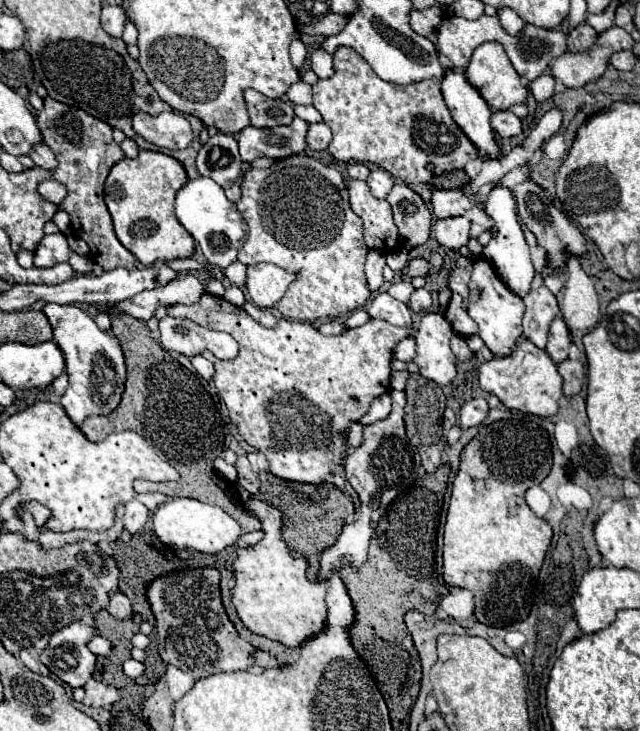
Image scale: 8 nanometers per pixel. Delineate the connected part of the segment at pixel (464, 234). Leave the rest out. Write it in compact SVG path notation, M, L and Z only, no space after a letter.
M465 216L445 218L435 224L435 238L441 246L459 250L469 242L469 228L471 228L471 222Z

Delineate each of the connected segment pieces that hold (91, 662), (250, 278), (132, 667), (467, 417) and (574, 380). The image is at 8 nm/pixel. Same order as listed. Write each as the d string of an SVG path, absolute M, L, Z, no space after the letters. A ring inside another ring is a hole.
M83 620L69 624L67 628L55 632L47 644L47 648L41 654L41 662L63 682L67 682L71 688L85 686L85 682L91 678L97 656L87 648L87 642L97 634L97 628L93 624L85 624Z
M255 264L247 268L245 286L259 308L271 308L273 304L277 304L291 282L293 274L273 264Z
M127 660L125 664L123 664L123 670L125 670L125 674L129 676L129 678L137 678L137 676L141 676L143 674L143 670L145 670L145 666L141 664L141 662L137 662L137 660Z
M473 398L469 402L465 402L465 406L459 412L459 424L461 428L471 428L471 426L479 426L489 414L489 406L485 398Z
M563 360L557 368L559 368L559 374L565 380L565 384L563 384L565 396L579 394L581 388L583 388L583 380L585 380L583 364L579 360Z

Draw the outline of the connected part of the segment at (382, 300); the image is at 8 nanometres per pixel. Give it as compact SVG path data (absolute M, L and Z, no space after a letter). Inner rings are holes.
M387 292L377 294L371 306L367 308L367 312L371 318L381 318L393 326L413 328L409 306L405 302L395 300Z

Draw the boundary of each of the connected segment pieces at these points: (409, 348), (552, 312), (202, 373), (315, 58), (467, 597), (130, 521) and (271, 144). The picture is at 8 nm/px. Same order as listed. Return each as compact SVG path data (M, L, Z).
M413 336L403 338L403 340L397 344L395 358L397 358L397 360L403 360L403 362L411 362L413 356L415 356L415 338L413 338Z
M539 286L531 290L523 302L527 306L523 316L523 336L527 336L535 346L543 348L547 342L549 324L559 314L557 298L547 286Z
M193 356L192 365L196 370L196 373L203 379L210 381L213 380L213 374L215 374L215 368L209 360L205 360L203 356Z
M323 48L315 50L311 54L311 70L319 76L319 78L329 78L333 74L333 58L329 52L325 52Z
M449 588L449 594L441 600L439 608L453 620L465 620L473 614L473 594L465 588Z
M131 500L129 504L125 504L125 518L123 518L125 530L135 534L145 526L147 520L149 520L149 508L145 504L141 504L139 500Z
M293 118L291 124L287 126L275 126L275 128L255 128L255 126L247 126L245 130L241 130L237 134L237 142L239 142L239 154L245 162L251 162L255 158L273 158L273 160L279 160L279 158L287 158L287 156L293 156L293 154L301 154L307 146L305 138L307 138L307 130L309 130L309 124L301 118Z

